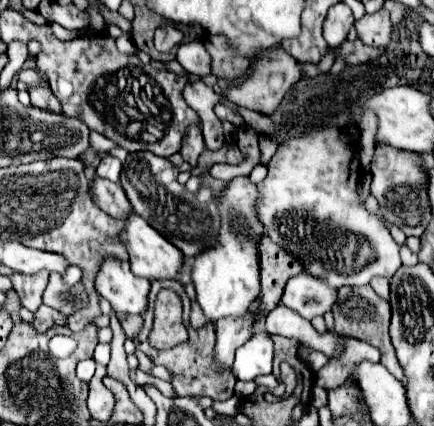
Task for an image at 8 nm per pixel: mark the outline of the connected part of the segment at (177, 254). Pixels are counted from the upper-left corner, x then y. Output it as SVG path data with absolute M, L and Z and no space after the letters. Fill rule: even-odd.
M140 215L126 219L122 239L128 243L132 273L146 279L174 279L184 265L184 253L152 229Z

